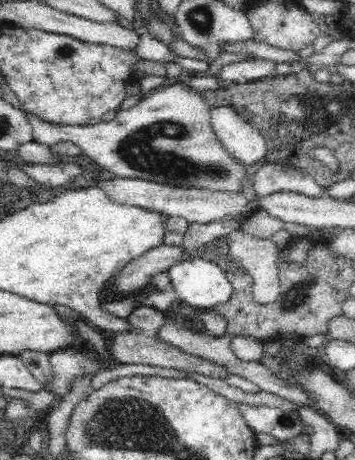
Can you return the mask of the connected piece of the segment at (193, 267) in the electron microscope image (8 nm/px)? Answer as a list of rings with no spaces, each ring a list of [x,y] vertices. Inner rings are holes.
[[[193,256],[175,263],[166,272],[176,296],[194,308],[209,310],[217,305],[229,302],[233,298],[233,284],[229,283],[224,268],[213,261]]]

